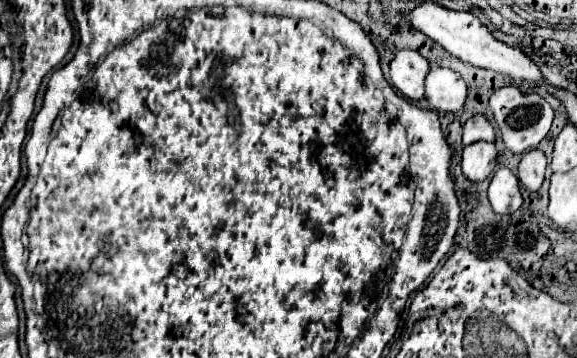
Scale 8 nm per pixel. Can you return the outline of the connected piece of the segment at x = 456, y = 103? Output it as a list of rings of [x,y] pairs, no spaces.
[[[431,66],[431,72],[425,80],[425,100],[433,110],[443,112],[457,112],[467,98],[467,84],[465,80],[449,70]]]

